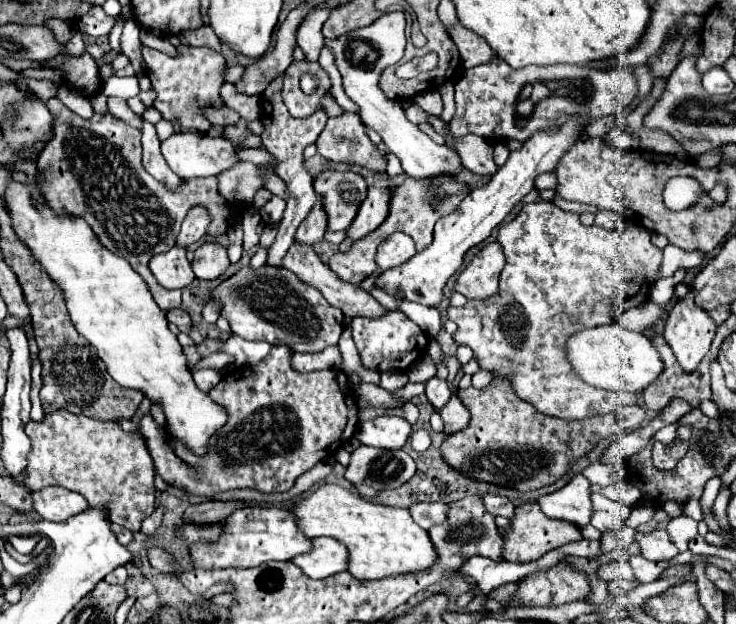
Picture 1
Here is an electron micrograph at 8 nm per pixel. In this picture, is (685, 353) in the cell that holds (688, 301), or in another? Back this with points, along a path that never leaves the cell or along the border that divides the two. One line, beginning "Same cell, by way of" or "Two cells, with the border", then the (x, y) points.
Same cell, by way of (687, 349)

